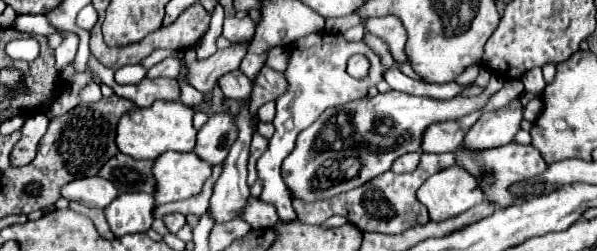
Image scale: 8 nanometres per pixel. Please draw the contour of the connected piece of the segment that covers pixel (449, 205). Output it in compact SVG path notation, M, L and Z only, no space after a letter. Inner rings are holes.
M459 164L427 178L417 192L417 198L427 206L431 220L437 222L463 214L485 200L479 180Z

